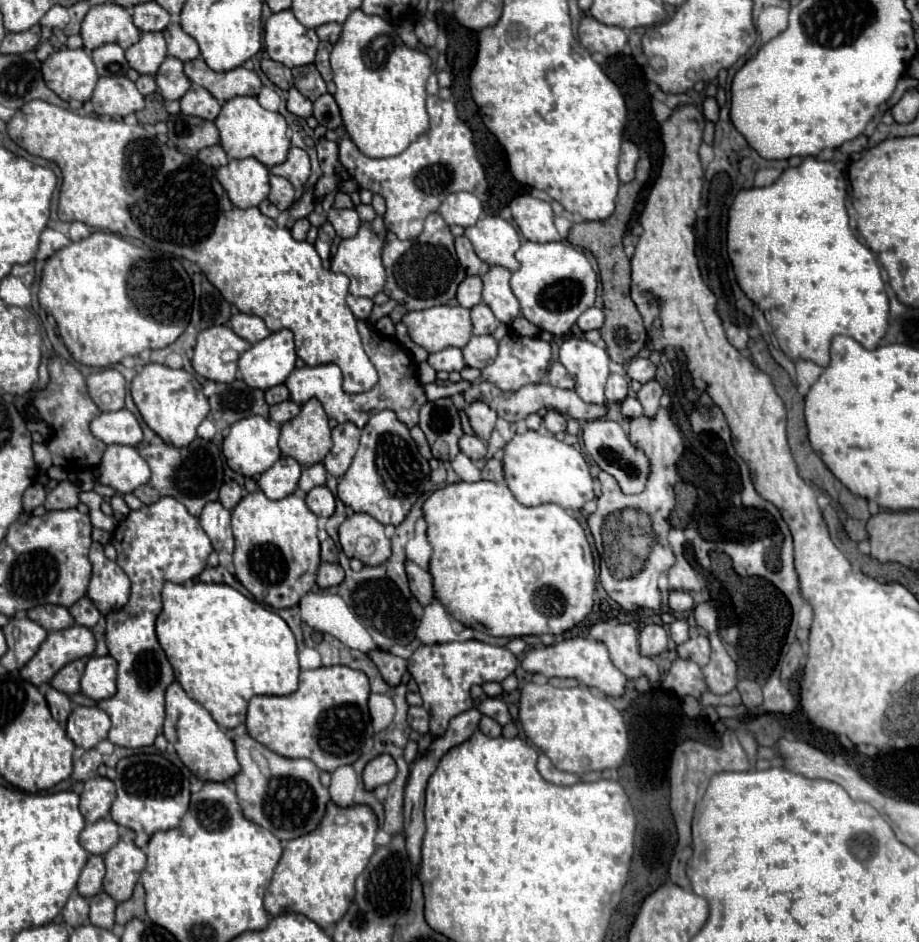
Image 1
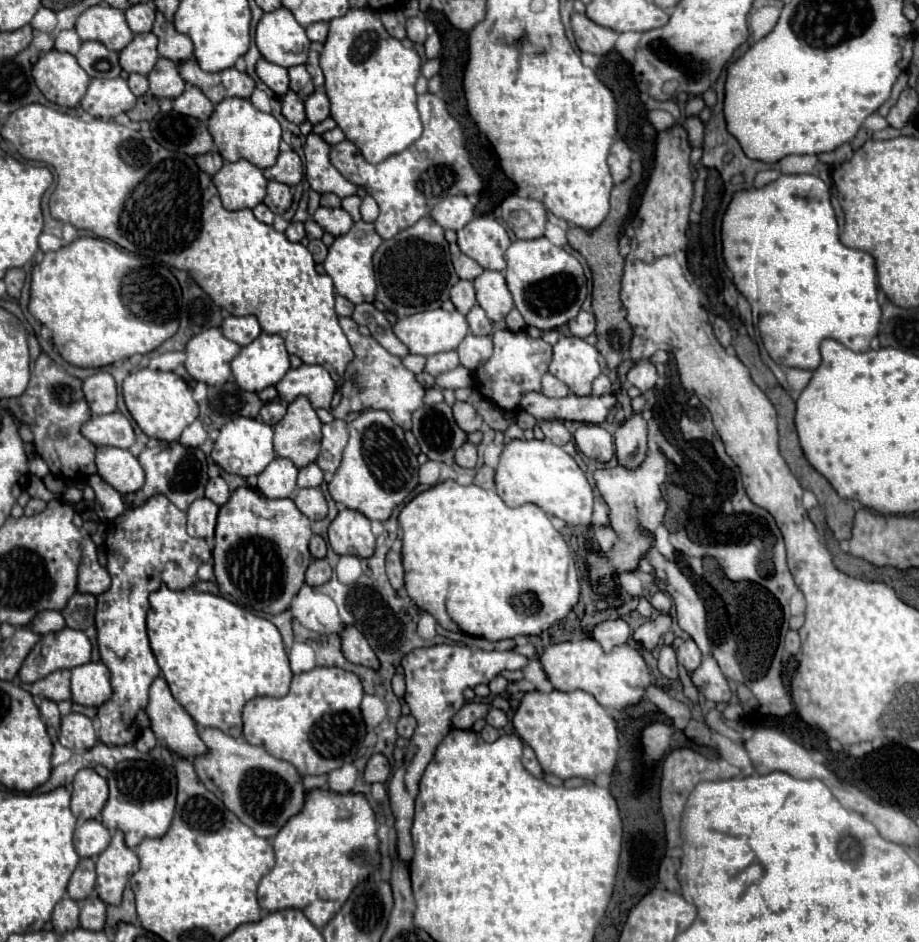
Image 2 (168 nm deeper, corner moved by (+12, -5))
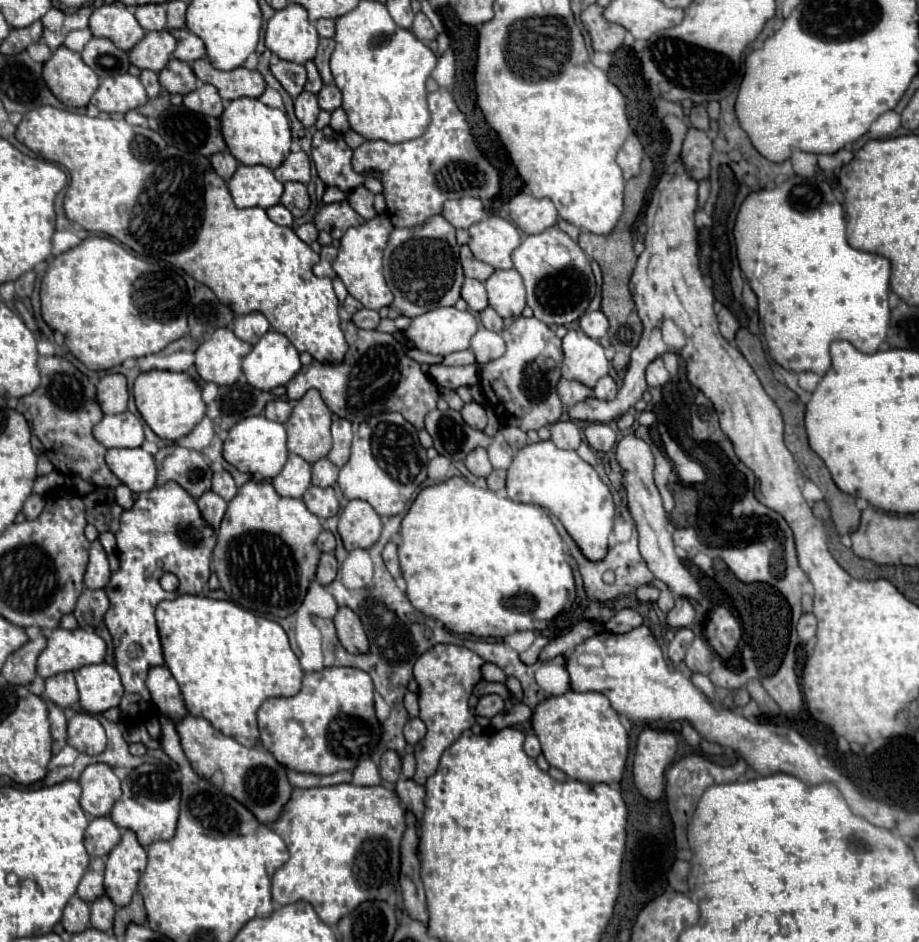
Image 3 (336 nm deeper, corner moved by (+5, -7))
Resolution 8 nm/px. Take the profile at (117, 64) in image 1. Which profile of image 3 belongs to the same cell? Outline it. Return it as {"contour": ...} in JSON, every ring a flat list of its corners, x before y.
{"contour":[[92,38,80,52,82,60,100,76,116,76,128,72,128,54,116,48,108,38]]}

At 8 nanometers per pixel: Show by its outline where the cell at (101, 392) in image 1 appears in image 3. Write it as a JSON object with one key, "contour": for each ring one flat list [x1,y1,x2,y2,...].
{"contour":[[106,374,98,382,96,394,104,414,120,414,128,406,128,388,124,374]]}

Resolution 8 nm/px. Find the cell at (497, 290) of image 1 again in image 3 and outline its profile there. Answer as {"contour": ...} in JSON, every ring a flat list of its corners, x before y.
{"contour":[[496,270,486,280,488,290,488,304,502,316,502,318,516,318,522,314,526,306,526,292,522,284,522,276,510,270]]}

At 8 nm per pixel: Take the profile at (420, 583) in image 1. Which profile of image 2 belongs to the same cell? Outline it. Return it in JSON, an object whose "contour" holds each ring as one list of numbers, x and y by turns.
{"contour":[[389,552,387,554,387,576,391,586,399,592,405,588,405,580,403,580,403,562,401,556,397,552]]}

